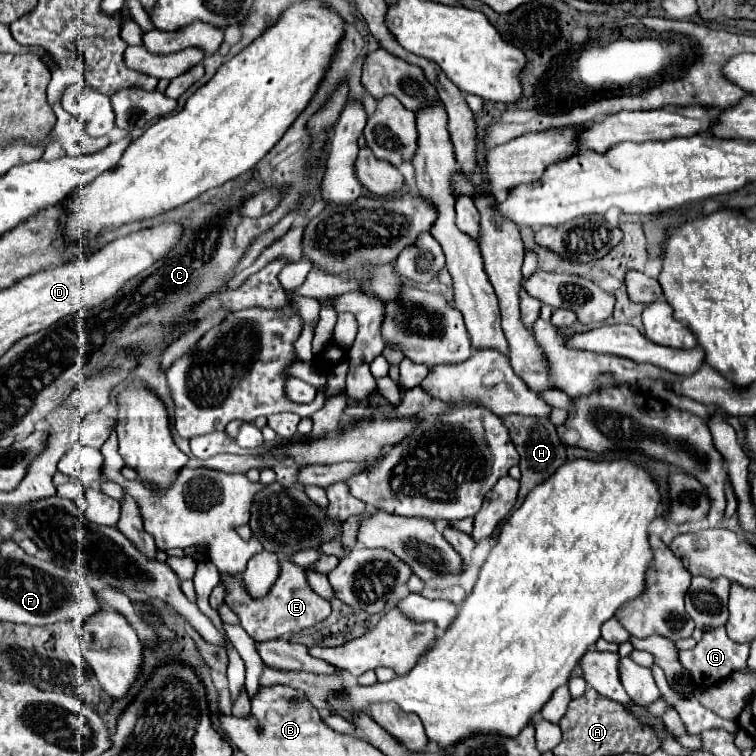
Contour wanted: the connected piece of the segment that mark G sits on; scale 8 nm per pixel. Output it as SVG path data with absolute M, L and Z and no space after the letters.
M723 626L703 632L703 638L701 638L701 642L697 642L695 648L679 650L679 662L689 672L689 680L693 684L693 688L707 688L707 686L713 686L715 682L725 680L733 672L747 670L747 658L749 658L749 644L731 642L731 638L727 638L727 632Z

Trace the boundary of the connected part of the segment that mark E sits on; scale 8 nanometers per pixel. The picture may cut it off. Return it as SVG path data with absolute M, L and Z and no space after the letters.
M289 560L281 562L281 574L279 580L275 582L275 586L271 588L271 592L261 598L261 600L253 600L245 588L239 576L231 576L231 574L223 574L225 582L227 582L227 596L225 602L229 604L229 608L239 616L241 620L241 628L257 642L267 642L269 638L283 638L283 636L291 636L301 632L303 628L315 626L319 622L323 622L329 614L331 614L331 604L329 600L321 598L307 582L307 576L303 572L303 568L291 564Z

